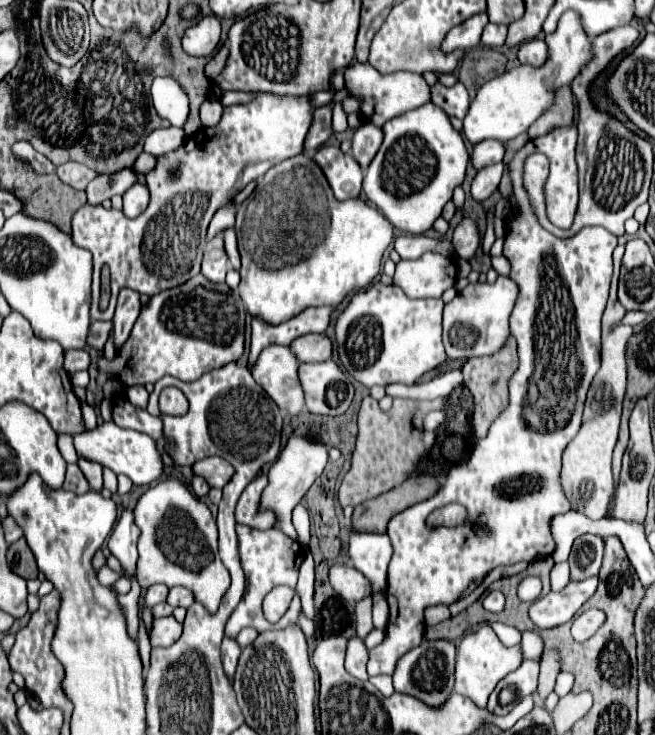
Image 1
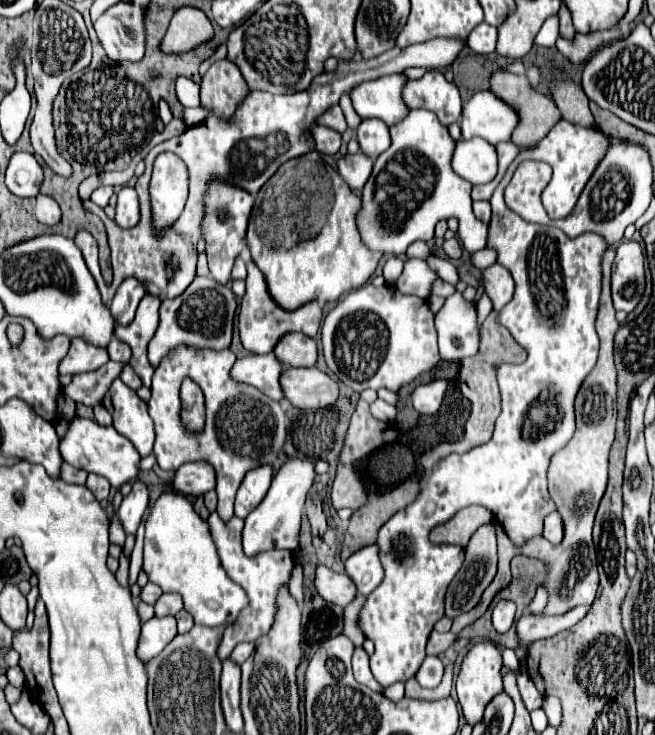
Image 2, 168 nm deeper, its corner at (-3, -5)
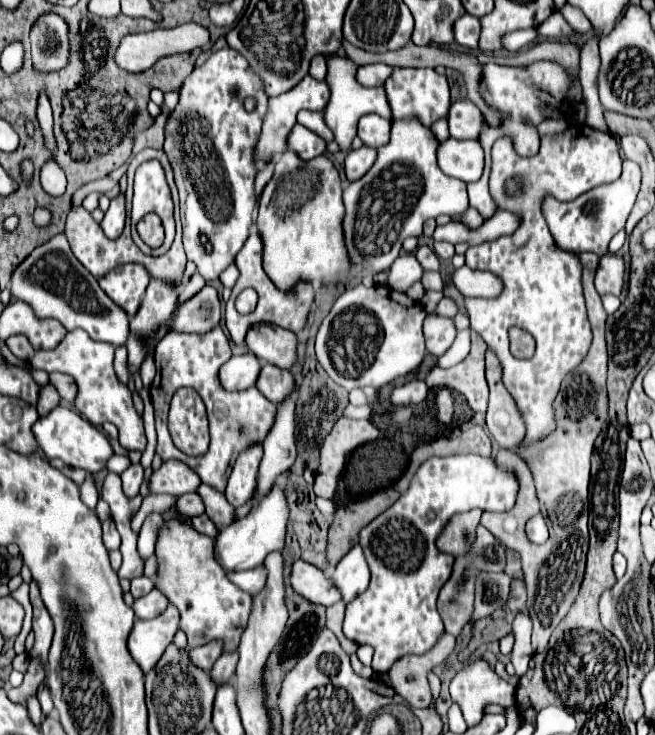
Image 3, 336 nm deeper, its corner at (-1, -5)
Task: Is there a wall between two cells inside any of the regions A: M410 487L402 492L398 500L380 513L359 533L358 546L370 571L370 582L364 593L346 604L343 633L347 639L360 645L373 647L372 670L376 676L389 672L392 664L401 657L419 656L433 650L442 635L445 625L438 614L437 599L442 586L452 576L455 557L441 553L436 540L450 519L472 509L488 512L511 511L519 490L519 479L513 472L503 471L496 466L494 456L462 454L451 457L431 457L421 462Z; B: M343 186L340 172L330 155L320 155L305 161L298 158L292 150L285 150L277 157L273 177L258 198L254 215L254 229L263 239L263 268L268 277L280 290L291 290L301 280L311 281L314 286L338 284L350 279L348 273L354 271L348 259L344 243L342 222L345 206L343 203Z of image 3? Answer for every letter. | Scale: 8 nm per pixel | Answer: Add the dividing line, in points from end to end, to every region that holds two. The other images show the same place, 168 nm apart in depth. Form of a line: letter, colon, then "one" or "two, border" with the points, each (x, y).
A: one
B: one

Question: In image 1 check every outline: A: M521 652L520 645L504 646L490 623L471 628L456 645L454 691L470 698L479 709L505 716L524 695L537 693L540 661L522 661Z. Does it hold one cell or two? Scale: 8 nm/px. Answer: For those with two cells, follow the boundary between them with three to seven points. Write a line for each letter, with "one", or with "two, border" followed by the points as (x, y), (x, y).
A: two, border (522, 661), (493, 688), (488, 695), (486, 708)

